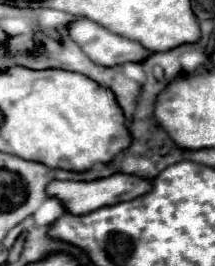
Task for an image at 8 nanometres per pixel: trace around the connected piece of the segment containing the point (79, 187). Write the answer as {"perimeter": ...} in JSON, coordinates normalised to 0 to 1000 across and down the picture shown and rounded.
{"perimeter":[[[535,650],[498,673],[451,673],[451,680],[237,680],[219,695],[219,733],[274,748],[330,808],[405,808],[405,801],[423,801],[460,778],[535,771],[535,763],[563,763],[563,756],[609,756],[647,733],[674,733],[693,711],[702,711],[702,695],[665,665]]]}

